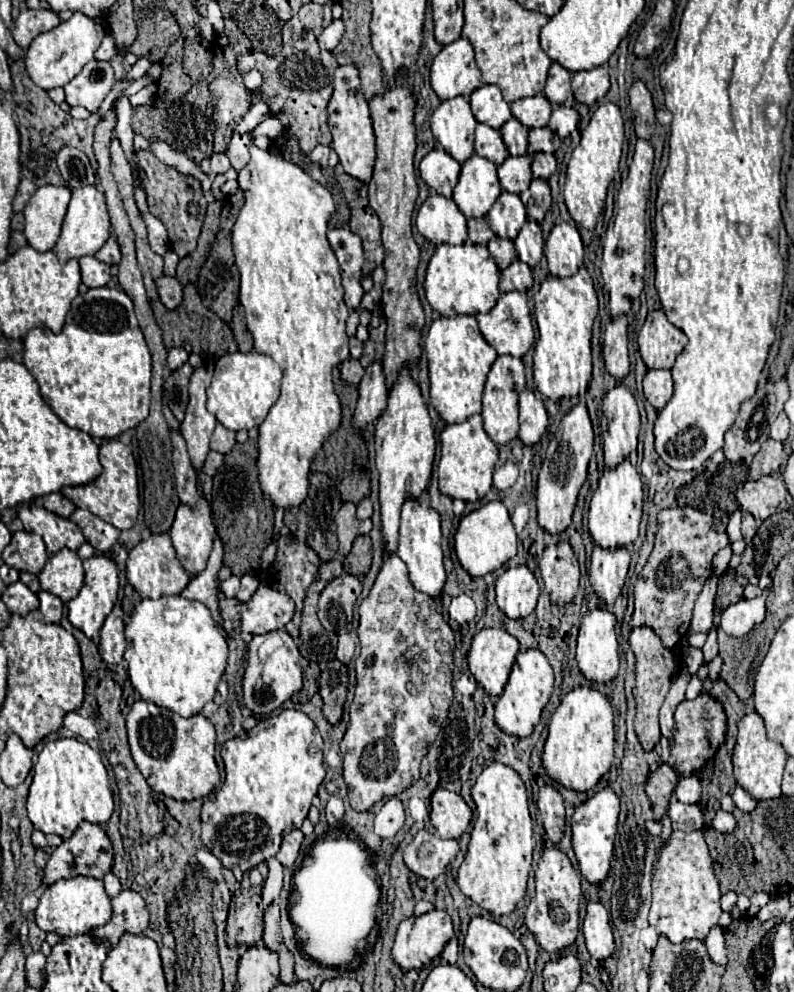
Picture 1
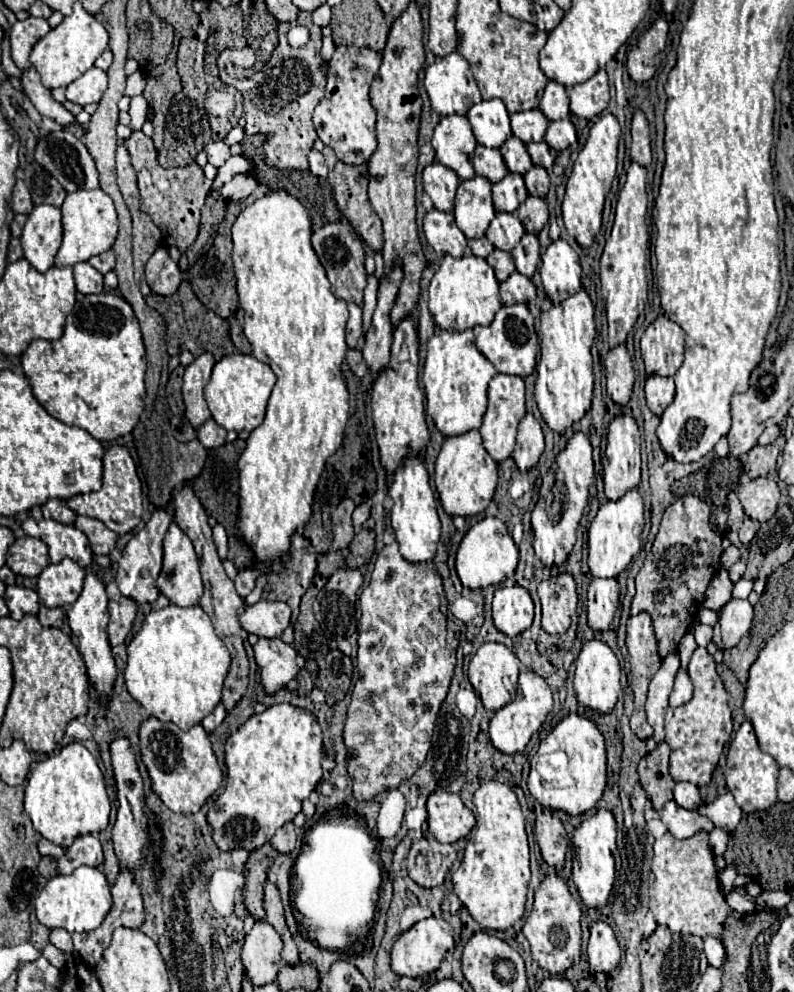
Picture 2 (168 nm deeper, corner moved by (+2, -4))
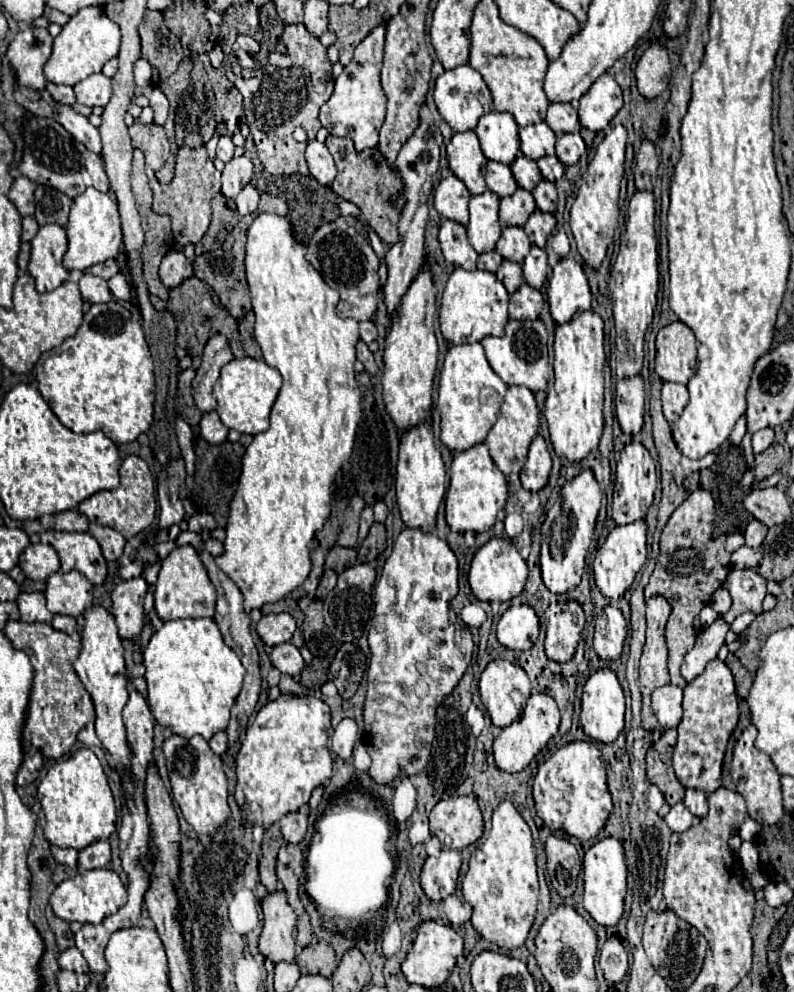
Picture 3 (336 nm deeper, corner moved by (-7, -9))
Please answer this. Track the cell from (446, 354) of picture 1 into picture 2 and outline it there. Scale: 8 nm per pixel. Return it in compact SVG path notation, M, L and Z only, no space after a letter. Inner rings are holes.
M437 330L433 334L427 344L423 386L427 398L427 412L431 414L435 428L443 436L459 436L481 426L483 414L487 410L487 386L495 374L495 366L475 348L473 330Z

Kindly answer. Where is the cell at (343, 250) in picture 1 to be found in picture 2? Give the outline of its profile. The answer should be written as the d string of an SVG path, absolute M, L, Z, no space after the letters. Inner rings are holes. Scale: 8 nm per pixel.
M339 220L339 222L331 222L321 226L319 230L313 232L311 236L311 246L315 250L315 254L319 256L325 274L331 282L331 290L337 298L345 300L345 302L355 302L357 306L363 304L363 288L365 288L365 244L361 240L361 236L355 232L355 228L347 222L347 220Z

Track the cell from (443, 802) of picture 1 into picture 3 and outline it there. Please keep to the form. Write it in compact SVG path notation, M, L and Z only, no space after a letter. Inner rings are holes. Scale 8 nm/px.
M474 797L438 801L430 813L430 831L448 849L464 849L476 843L484 833L484 823Z

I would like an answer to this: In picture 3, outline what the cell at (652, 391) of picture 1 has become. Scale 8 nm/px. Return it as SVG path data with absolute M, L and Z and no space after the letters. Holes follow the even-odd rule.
M664 383L662 385L662 409L668 423L674 423L688 403L688 391L682 383Z

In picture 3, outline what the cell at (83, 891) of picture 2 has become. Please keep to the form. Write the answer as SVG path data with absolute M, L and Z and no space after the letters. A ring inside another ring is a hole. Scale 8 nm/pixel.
M92 869L92 871L80 871L76 877L62 881L56 891L50 897L50 907L54 915L66 923L78 921L78 923L90 923L98 925L106 917L114 915L122 905L126 903L126 887L122 885L120 877L112 869Z

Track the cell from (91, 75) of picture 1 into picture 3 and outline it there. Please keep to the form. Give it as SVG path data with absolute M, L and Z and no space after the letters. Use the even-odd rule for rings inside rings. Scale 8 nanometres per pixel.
M96 73L96 75L90 75L84 81L76 83L74 91L76 91L78 103L88 105L88 107L96 107L96 105L106 107L106 103L110 101L110 95L112 95L112 83L106 75Z

